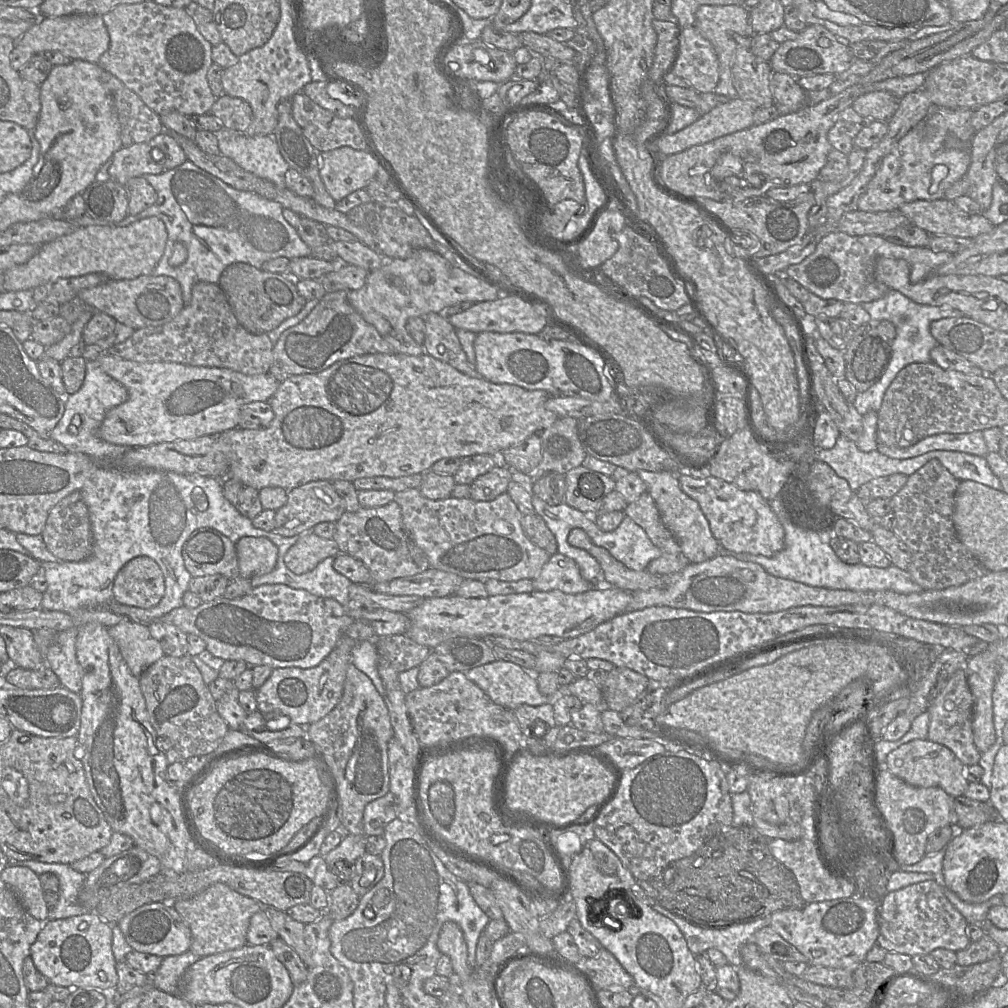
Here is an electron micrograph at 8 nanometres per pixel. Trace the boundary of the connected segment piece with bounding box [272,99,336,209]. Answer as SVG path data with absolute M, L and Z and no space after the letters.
M291 99L277 106L278 122L273 136L289 167L306 177L313 186L314 201L328 209L335 209L336 201L327 192L319 173L319 154L304 136L292 115Z

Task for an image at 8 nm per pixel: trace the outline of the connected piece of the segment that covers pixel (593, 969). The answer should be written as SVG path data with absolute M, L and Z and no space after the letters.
M602 949L600 954L595 957L582 957L581 963L599 989L628 989L634 984L633 977L606 949Z

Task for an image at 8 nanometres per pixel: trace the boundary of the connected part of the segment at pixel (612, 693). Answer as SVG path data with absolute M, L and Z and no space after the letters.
M615 667L608 672L601 686L604 706L621 712L633 704L647 689L649 678L627 667Z

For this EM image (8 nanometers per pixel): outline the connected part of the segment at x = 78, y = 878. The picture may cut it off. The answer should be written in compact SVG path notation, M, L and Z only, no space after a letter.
M9 861L8 865L30 868L37 875L53 873L59 879L59 900L55 907L50 909L51 919L63 919L86 913L87 910L79 902L79 894L84 886L86 875L70 864L45 863L39 861Z

